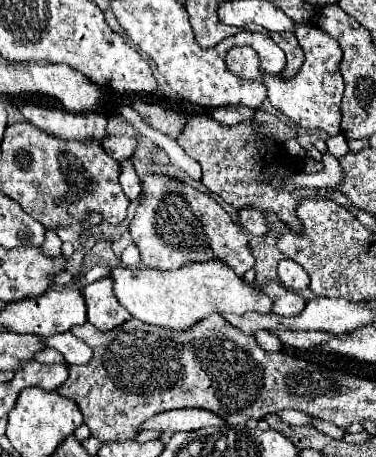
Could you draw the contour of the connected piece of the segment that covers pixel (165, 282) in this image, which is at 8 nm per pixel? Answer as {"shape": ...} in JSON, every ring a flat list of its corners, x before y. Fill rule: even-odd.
{"shape":[[223,261,187,263,175,271,139,269,139,267,115,267,111,271,113,291,117,301,139,321,165,329,189,329,211,313,245,315,249,311,269,313,271,299,259,289,247,287]]}

